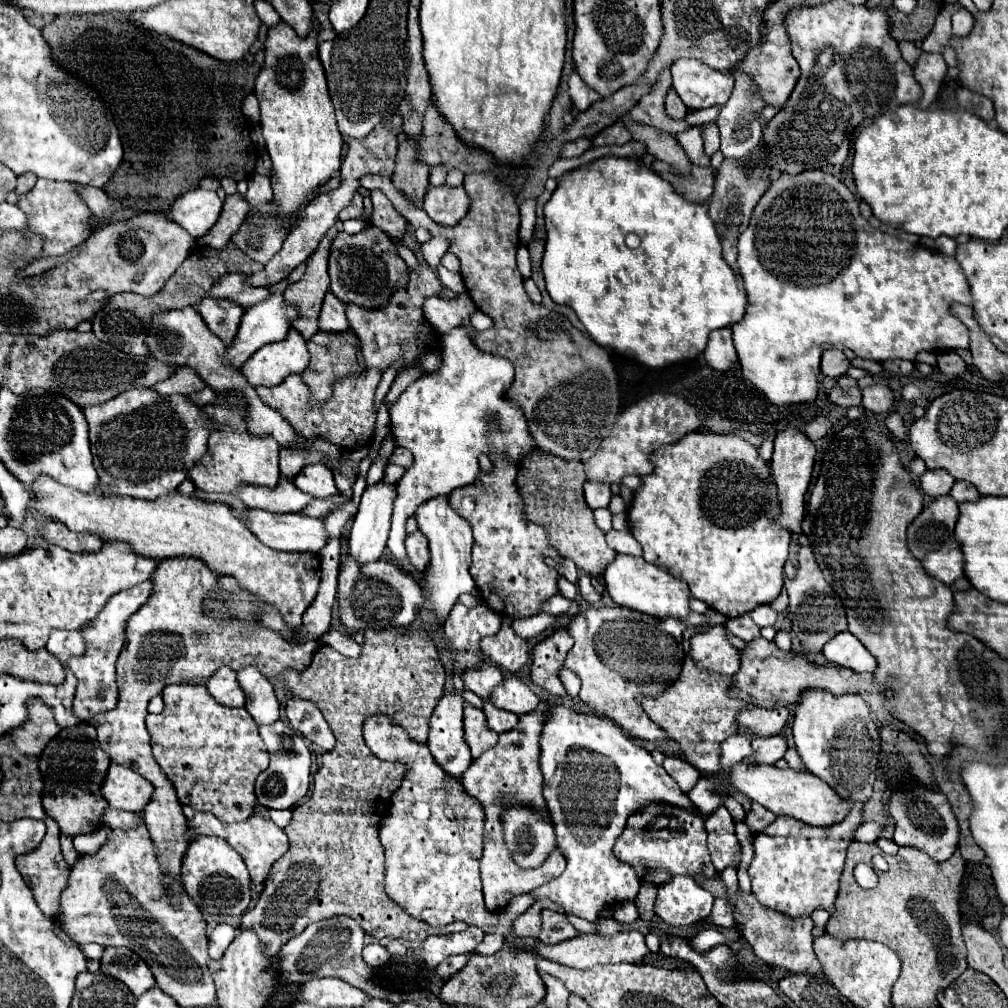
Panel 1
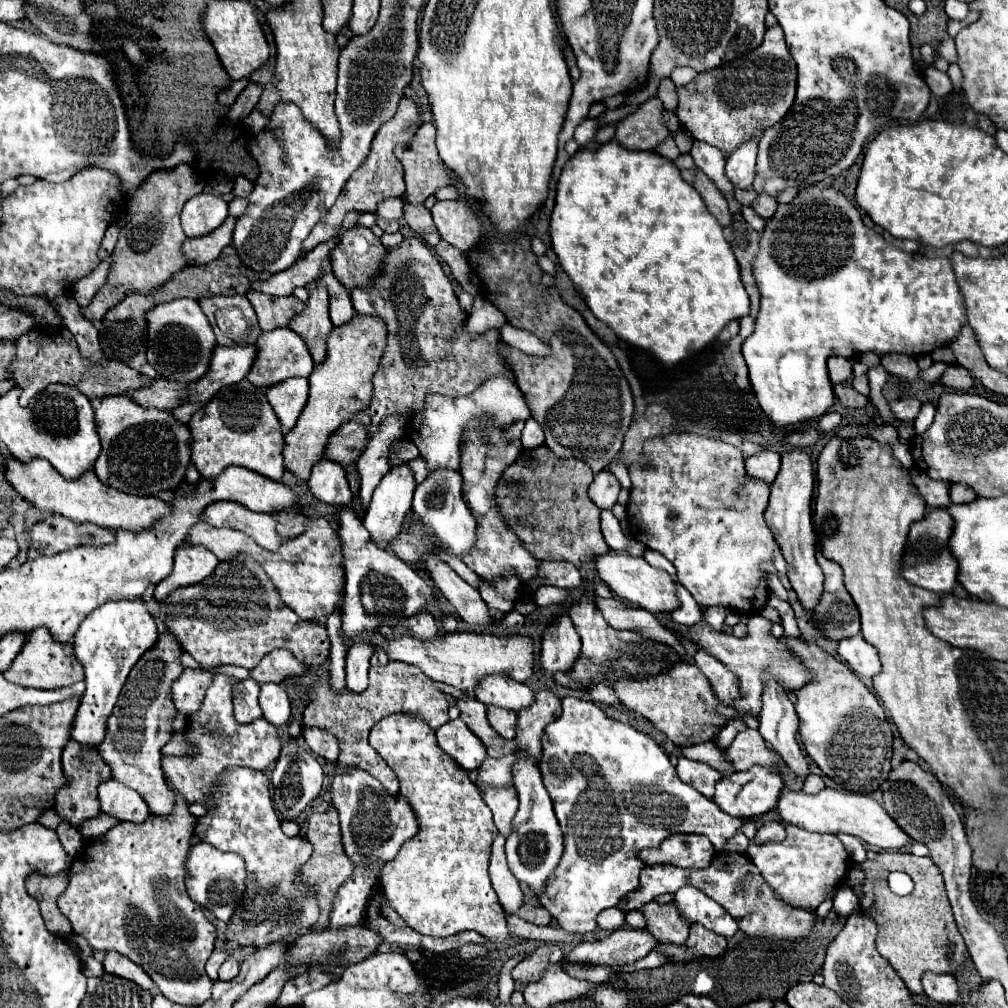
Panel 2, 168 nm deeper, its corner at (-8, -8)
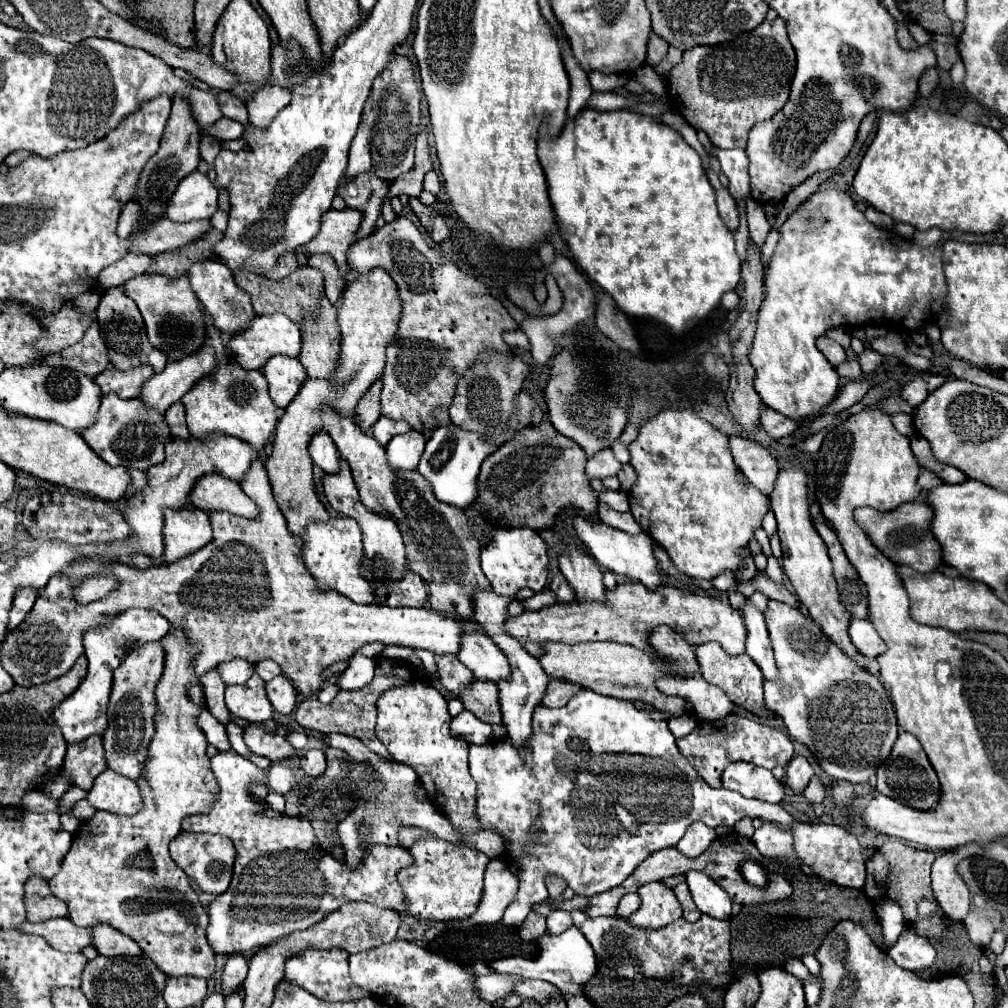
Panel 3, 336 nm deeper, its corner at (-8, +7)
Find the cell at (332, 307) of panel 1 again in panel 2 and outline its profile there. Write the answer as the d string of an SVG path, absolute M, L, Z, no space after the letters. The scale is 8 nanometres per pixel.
M330 268L324 270L322 282L326 284L328 294L330 294L330 318L332 318L332 324L334 324L334 326L340 326L340 324L346 324L348 320L352 320L352 316L354 316L356 312L354 312L354 308L352 308L348 288L344 288L344 286L336 280L336 276L334 276L334 272L332 272Z

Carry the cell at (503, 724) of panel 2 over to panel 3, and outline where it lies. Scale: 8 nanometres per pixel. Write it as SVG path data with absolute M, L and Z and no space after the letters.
M474 681L468 689L462 693L462 703L464 709L474 713L478 719L490 723L490 725L500 725L502 723L502 713L500 713L500 703L498 703L498 685L492 681Z

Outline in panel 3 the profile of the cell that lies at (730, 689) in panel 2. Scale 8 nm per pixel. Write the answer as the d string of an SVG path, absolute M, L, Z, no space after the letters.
M702 643L696 647L696 657L700 663L700 671L702 677L720 687L730 701L734 701L738 707L756 713L756 715L764 715L764 717L774 717L772 711L764 709L764 697L762 697L762 673L758 671L758 665L748 657L748 655L738 655L738 657L730 657L722 651L720 645L716 643Z

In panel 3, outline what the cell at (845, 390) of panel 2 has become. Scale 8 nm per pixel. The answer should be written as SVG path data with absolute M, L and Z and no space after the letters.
M856 357L854 359L846 359L842 365L836 367L836 371L838 371L840 377L852 379L852 381L856 381L856 379L862 377L862 371L860 371L860 365L858 365L858 359Z

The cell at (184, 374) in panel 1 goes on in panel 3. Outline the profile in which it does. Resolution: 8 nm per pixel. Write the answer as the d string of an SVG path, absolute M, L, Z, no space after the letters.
M148 365L128 369L128 371L118 371L114 367L108 367L100 375L96 375L94 381L102 389L102 395L118 393L118 397L122 399L134 399L134 397L140 397L144 381L148 381L152 375L154 375L154 369Z

